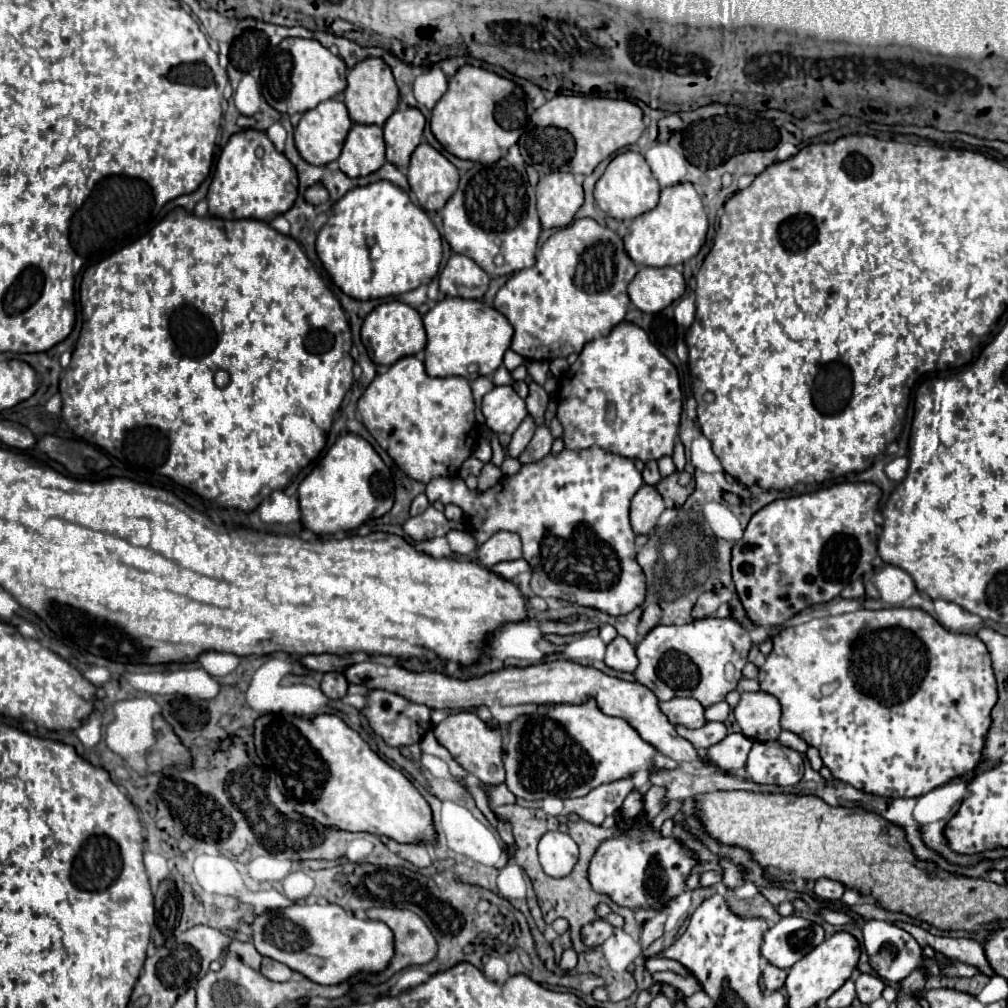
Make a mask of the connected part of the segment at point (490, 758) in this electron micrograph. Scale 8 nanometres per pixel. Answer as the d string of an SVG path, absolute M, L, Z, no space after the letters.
M474 711L450 713L442 723L434 727L434 735L440 745L444 745L450 755L472 775L476 775L482 783L498 785L504 783L504 765L500 759L502 753L502 729L488 727Z

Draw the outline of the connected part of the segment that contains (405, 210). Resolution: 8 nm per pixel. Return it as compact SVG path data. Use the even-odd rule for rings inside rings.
M390 181L350 189L318 231L316 253L332 281L350 297L382 299L430 283L440 269L442 239L426 211Z

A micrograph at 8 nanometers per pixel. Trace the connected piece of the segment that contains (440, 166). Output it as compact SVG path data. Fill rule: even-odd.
M420 143L408 165L408 183L426 211L440 211L456 191L458 169L430 143Z

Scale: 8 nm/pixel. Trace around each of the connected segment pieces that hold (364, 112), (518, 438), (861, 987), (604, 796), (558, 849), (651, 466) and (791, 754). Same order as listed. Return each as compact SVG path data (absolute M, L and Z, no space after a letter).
M368 57L360 63L356 63L348 71L348 87L344 91L346 107L350 113L350 119L354 123L362 125L384 125L384 121L398 109L400 97L398 97L398 87L392 77L392 69L388 63L380 57Z
M528 415L522 423L520 423L520 427L516 429L516 433L512 435L512 443L508 445L508 453L512 455L512 457L518 457L522 451L524 451L524 447L530 443L530 439L532 439L532 435L534 435L534 429L536 429L536 423L532 421L532 417Z
M860 973L856 979L856 993L864 1005L870 1005L872 1001L876 1001L882 995L882 989L884 989L884 983L876 975Z
M630 779L612 781L612 785L600 785L592 793L576 799L564 799L564 809L560 815L578 813L584 821L600 825L608 815L616 815L622 807L626 795L634 789Z
M548 831L538 843L538 859L546 875L566 877L578 861L578 845L568 833Z
M646 461L646 463L644 463L644 469L642 469L642 477L644 477L644 483L656 485L656 483L660 481L658 463L656 463L656 461Z
M780 741L754 743L746 769L754 783L768 785L796 785L804 775L804 757L796 749L782 745Z

